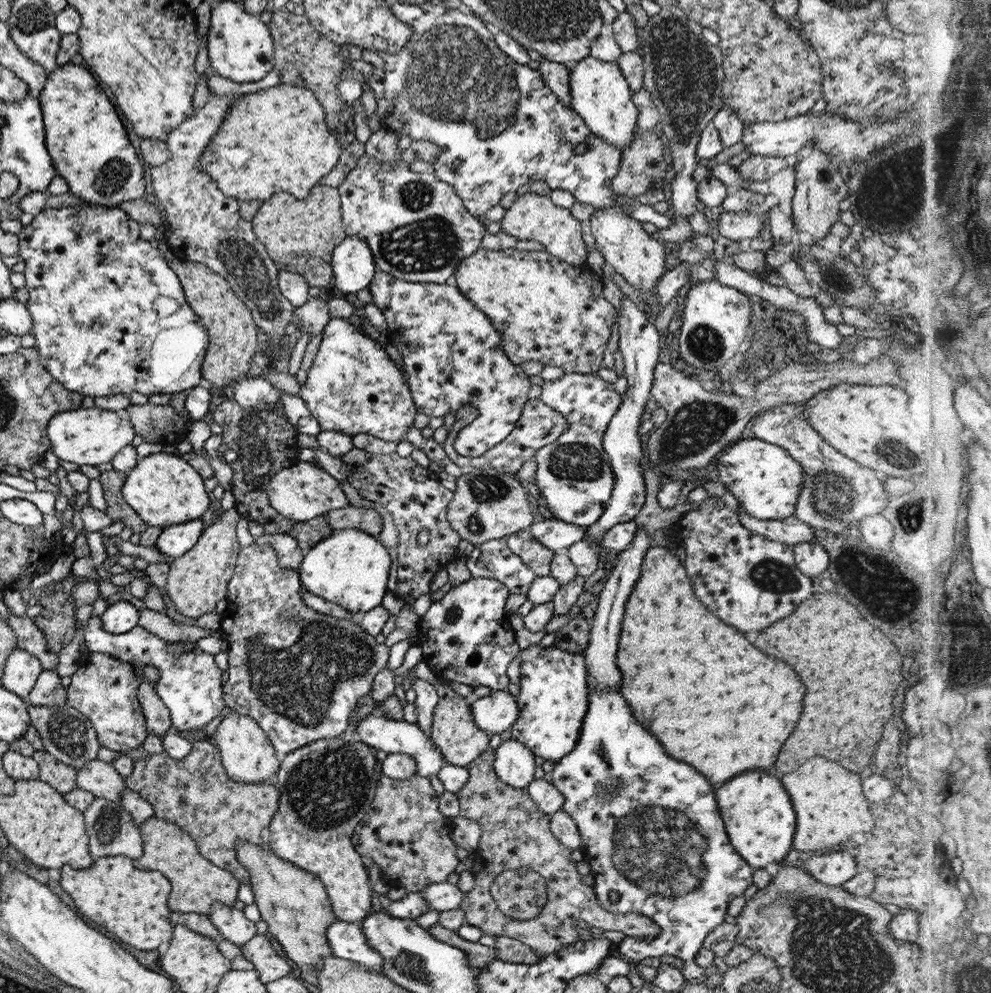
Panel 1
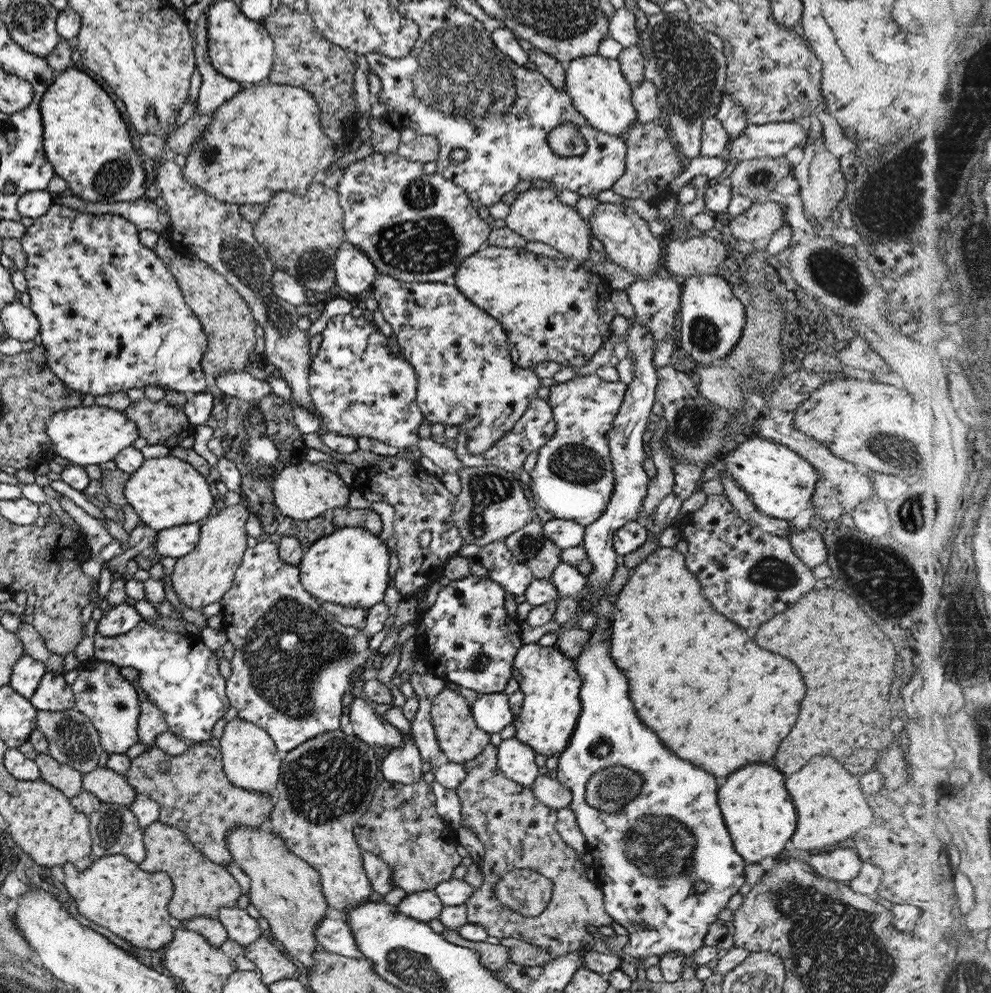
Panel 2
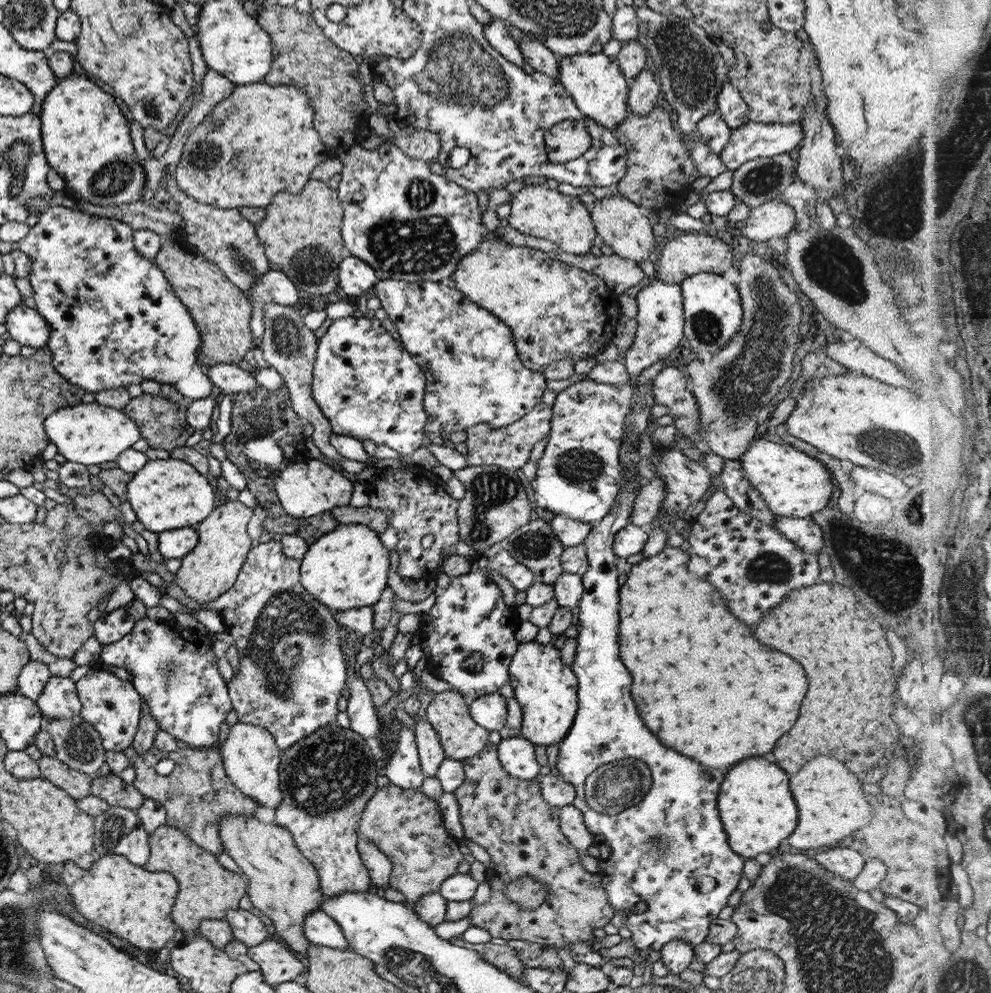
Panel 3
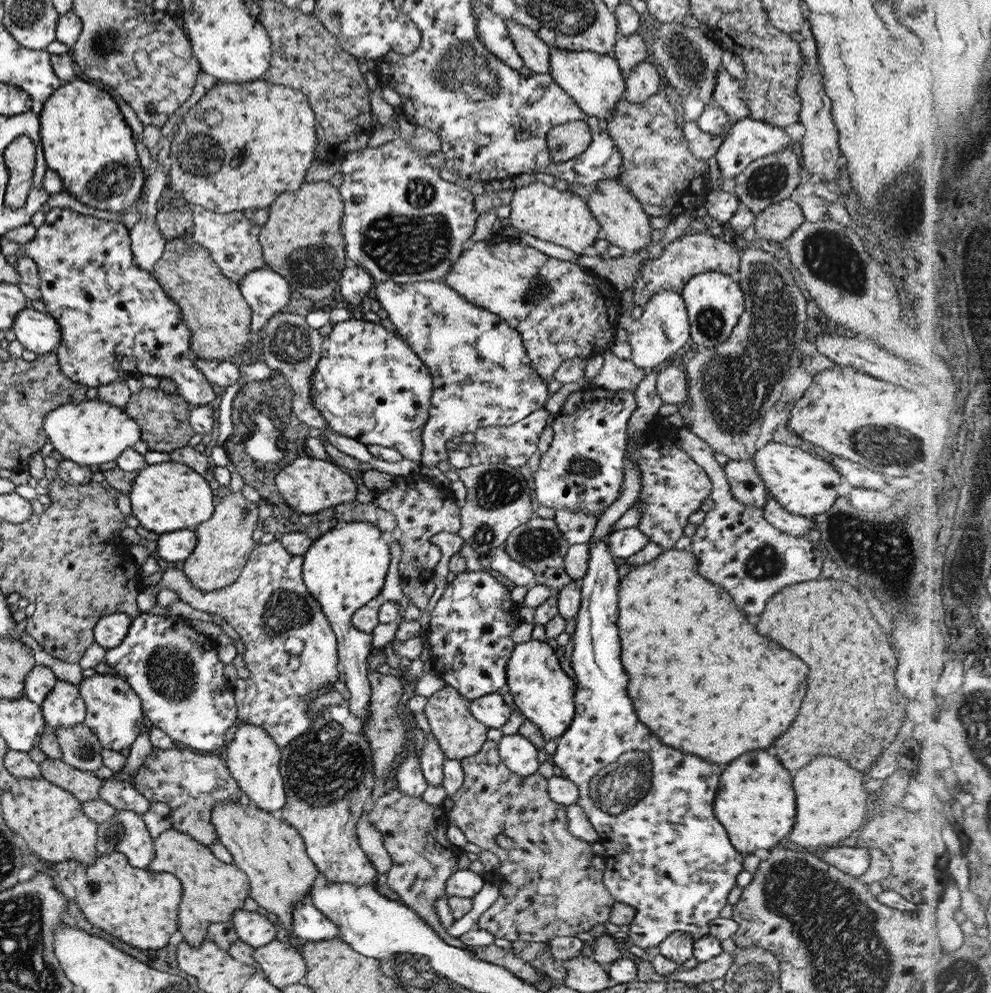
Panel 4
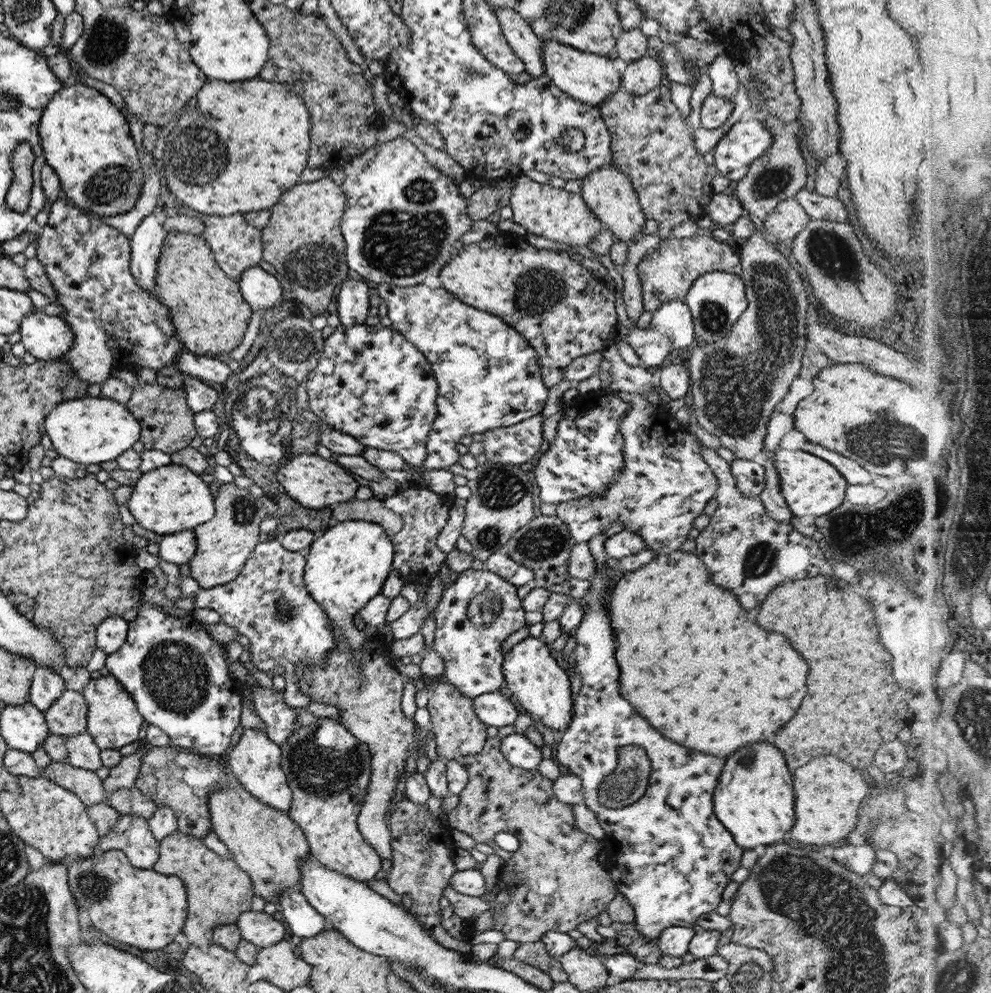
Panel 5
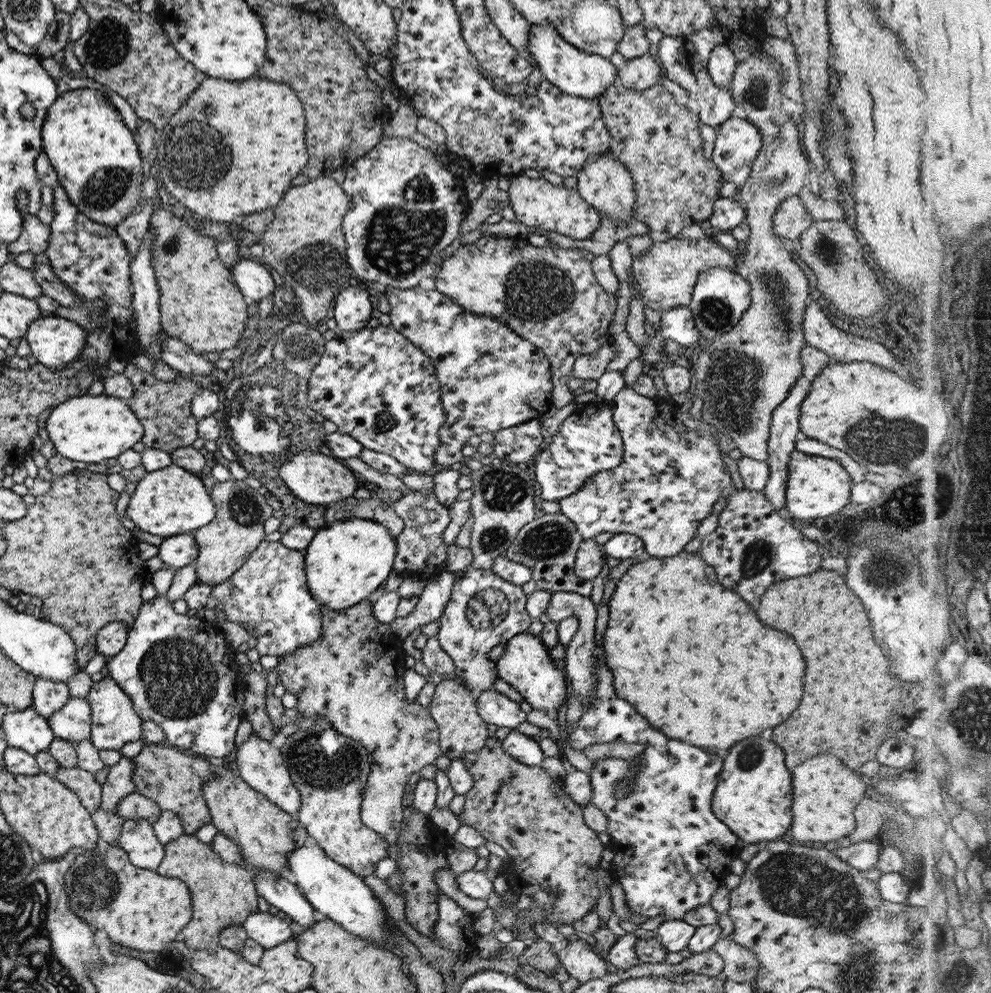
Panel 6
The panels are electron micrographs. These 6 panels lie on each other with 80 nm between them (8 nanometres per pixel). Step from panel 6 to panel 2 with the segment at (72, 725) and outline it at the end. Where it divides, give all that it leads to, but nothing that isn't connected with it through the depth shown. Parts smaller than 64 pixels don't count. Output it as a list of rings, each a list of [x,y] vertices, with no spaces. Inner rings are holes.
[[[49,671],[41,677],[35,693],[28,701],[36,710],[63,712],[68,708],[74,708],[73,693],[65,684],[63,675]]]

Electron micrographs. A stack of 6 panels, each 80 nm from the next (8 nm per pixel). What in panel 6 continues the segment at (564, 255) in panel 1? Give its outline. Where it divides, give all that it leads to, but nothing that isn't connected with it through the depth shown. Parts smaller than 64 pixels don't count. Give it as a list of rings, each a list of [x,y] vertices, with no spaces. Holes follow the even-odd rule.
[[[524,174],[512,176],[506,193],[515,221],[523,226],[557,232],[573,240],[585,240],[599,226],[601,216],[595,208],[586,204],[576,189],[563,185],[553,186],[543,177],[533,179]]]

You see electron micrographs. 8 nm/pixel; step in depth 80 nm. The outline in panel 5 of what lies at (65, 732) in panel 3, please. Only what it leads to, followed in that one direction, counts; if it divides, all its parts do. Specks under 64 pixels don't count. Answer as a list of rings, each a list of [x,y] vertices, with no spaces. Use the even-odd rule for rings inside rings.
[[[84,730],[75,736],[63,736],[67,751],[67,763],[75,768],[94,771],[101,768],[99,749]]]

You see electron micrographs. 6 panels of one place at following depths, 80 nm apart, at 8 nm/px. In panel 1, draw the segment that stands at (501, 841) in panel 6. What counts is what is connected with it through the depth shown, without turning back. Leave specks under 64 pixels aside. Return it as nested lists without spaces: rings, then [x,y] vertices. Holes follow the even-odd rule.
[[[487,746],[477,758],[464,766],[468,777],[465,784],[455,793],[459,803],[458,815],[476,822],[481,828],[480,844],[483,846],[479,844],[477,850],[479,858],[487,862],[475,862],[470,868],[470,872],[475,876],[474,886],[463,894],[458,906],[463,912],[465,924],[475,925],[477,930],[487,936],[503,936],[525,943],[538,957],[556,954],[557,951],[577,942],[577,922],[583,922],[590,929],[621,932],[627,938],[649,940],[656,937],[660,929],[649,918],[635,913],[617,916],[599,906],[593,888],[581,882],[581,875],[575,867],[576,862],[571,859],[569,853],[571,849],[563,846],[550,831],[550,815],[537,808],[525,789],[508,787],[502,783],[493,770],[493,759],[494,751]],[[499,840],[505,840],[509,844],[513,842],[519,846],[501,850],[499,846],[495,846],[503,844]],[[517,867],[527,867],[542,876],[545,879],[547,894],[547,901],[539,915],[523,922],[515,922],[503,916],[489,893],[493,879],[500,872]]]

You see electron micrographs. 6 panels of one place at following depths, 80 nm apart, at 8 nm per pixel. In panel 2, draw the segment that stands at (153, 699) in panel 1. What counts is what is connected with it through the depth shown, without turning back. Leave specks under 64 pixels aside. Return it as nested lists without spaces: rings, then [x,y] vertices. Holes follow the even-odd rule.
[[[139,695],[140,713],[137,719],[137,740],[139,744],[154,744],[154,738],[167,731],[164,716],[146,695]]]

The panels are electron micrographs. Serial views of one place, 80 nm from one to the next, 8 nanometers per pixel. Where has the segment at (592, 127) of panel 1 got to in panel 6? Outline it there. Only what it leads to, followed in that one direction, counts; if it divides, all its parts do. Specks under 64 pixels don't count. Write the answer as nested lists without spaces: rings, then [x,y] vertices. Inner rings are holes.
[[[551,25],[528,26],[528,39],[526,49],[530,52],[531,60],[535,63],[541,77],[553,86],[556,86],[563,94],[597,99],[598,96],[613,82],[617,82],[617,73],[611,62],[601,55],[586,53],[577,47],[571,46]]]

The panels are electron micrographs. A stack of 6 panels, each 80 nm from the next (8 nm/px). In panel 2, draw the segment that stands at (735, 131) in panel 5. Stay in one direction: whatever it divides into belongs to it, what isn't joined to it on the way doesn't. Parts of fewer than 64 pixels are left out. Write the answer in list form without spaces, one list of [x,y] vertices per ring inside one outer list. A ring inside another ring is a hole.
[[[767,122],[746,127],[726,145],[730,162],[752,158],[784,156],[791,148],[802,146],[806,134],[799,124]]]

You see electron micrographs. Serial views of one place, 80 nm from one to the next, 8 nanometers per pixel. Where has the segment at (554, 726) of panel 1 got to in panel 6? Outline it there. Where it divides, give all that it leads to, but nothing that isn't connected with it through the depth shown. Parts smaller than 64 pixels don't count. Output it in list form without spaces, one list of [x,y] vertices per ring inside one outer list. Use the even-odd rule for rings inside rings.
[[[527,632],[516,634],[506,640],[503,653],[494,662],[496,676],[519,693],[531,706],[531,711],[545,710],[556,712],[559,716],[563,713],[569,687],[561,665],[549,657],[548,651],[539,636]]]

